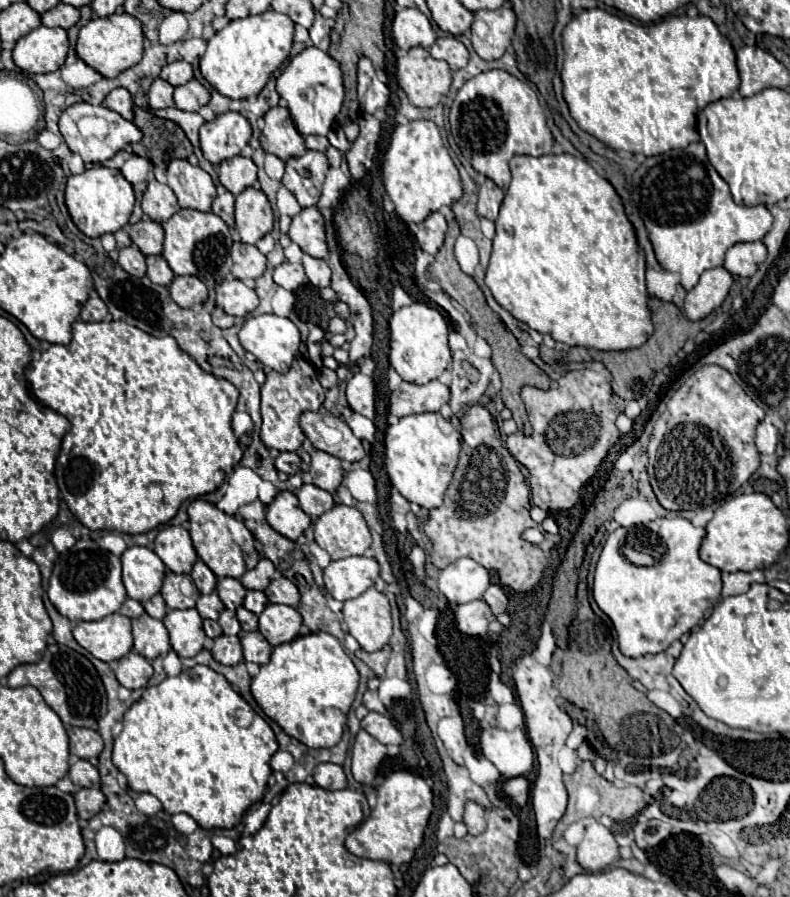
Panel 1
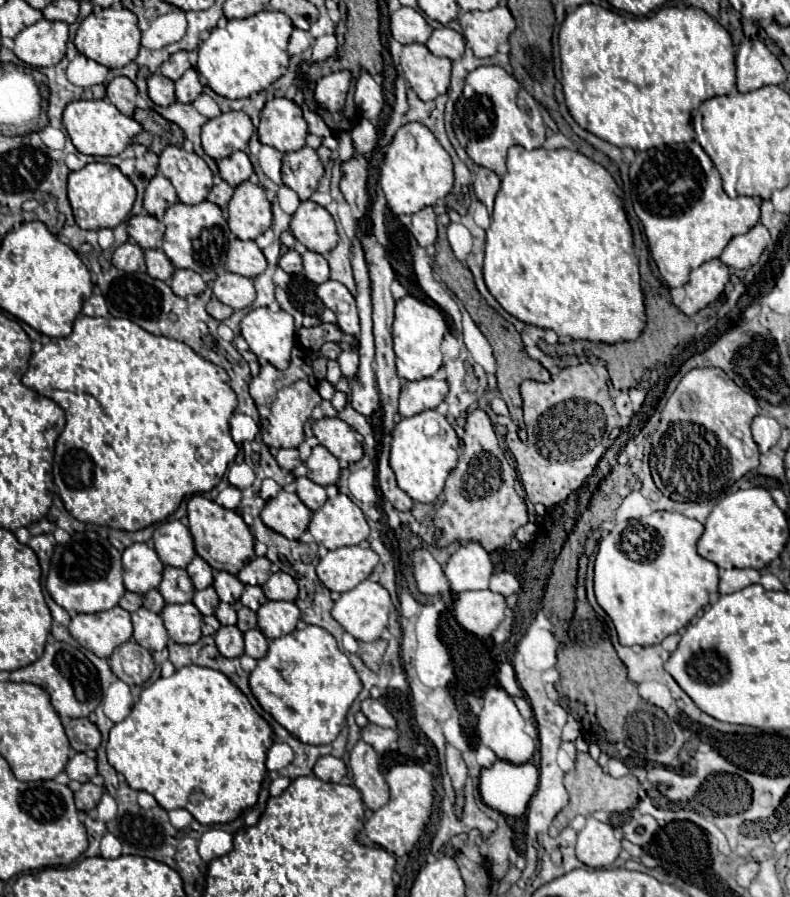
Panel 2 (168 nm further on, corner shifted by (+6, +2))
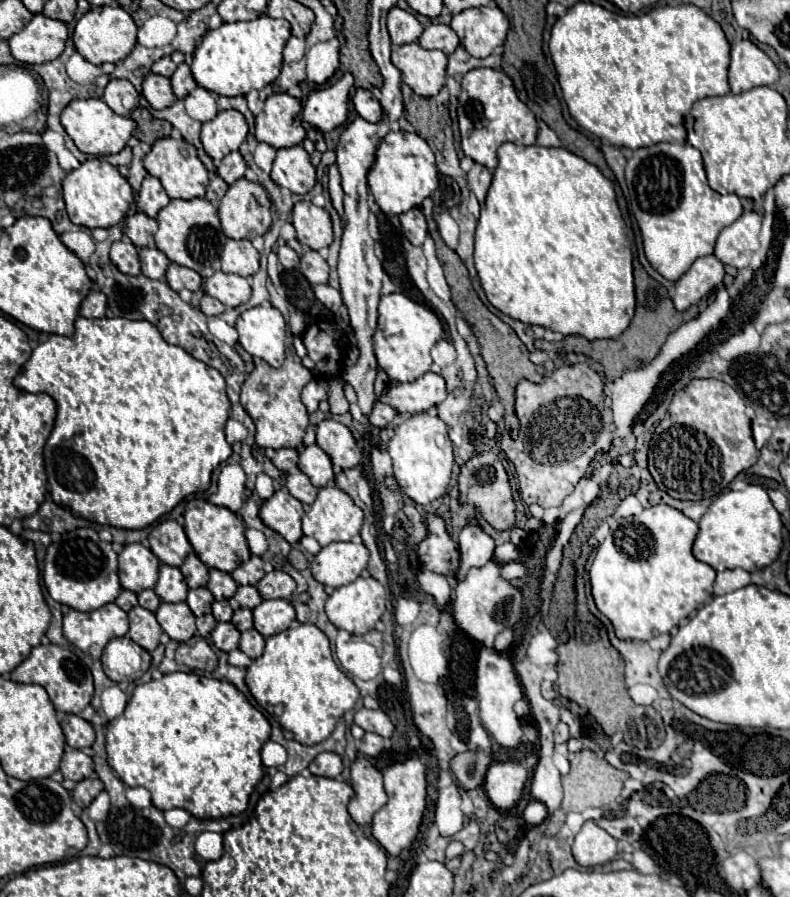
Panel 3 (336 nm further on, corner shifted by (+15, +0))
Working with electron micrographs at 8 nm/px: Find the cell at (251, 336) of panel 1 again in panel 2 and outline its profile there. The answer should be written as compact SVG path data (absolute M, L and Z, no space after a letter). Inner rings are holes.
M259 307L249 311L241 321L241 335L249 343L249 349L267 359L277 369L287 369L291 349L295 347L293 317L283 309L271 311Z

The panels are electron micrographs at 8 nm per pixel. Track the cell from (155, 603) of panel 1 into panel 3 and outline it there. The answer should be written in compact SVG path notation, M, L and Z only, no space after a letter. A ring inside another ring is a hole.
M146 589L146 591L138 593L138 603L148 611L156 611L160 605L160 597L152 589Z

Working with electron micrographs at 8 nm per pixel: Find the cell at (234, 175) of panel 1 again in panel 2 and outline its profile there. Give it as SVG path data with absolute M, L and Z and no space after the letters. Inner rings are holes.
M235 151L229 157L219 159L217 165L219 165L221 177L233 187L247 181L251 177L251 173L253 173L253 165L251 165L247 153L243 153L243 151Z

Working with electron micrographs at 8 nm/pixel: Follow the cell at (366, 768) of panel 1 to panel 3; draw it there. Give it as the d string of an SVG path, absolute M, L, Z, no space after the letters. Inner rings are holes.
M358 757L350 767L350 785L356 795L348 803L348 813L358 825L370 825L372 815L388 801L382 775L366 757Z

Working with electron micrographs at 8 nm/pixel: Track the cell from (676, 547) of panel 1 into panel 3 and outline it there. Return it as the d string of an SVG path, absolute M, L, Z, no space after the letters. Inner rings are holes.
M654 505L644 509L636 517L616 519L608 537L594 551L590 565L592 597L602 615L606 615L614 627L616 637L632 641L650 641L656 635L670 633L682 619L686 619L698 605L712 597L712 585L716 571L694 559L692 543L696 539L698 525L668 505Z

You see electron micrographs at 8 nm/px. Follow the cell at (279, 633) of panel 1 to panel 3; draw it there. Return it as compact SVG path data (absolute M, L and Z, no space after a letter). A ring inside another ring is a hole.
M284 599L262 601L252 611L252 615L254 615L254 629L264 637L282 633L292 625L292 621L296 621L294 607Z

